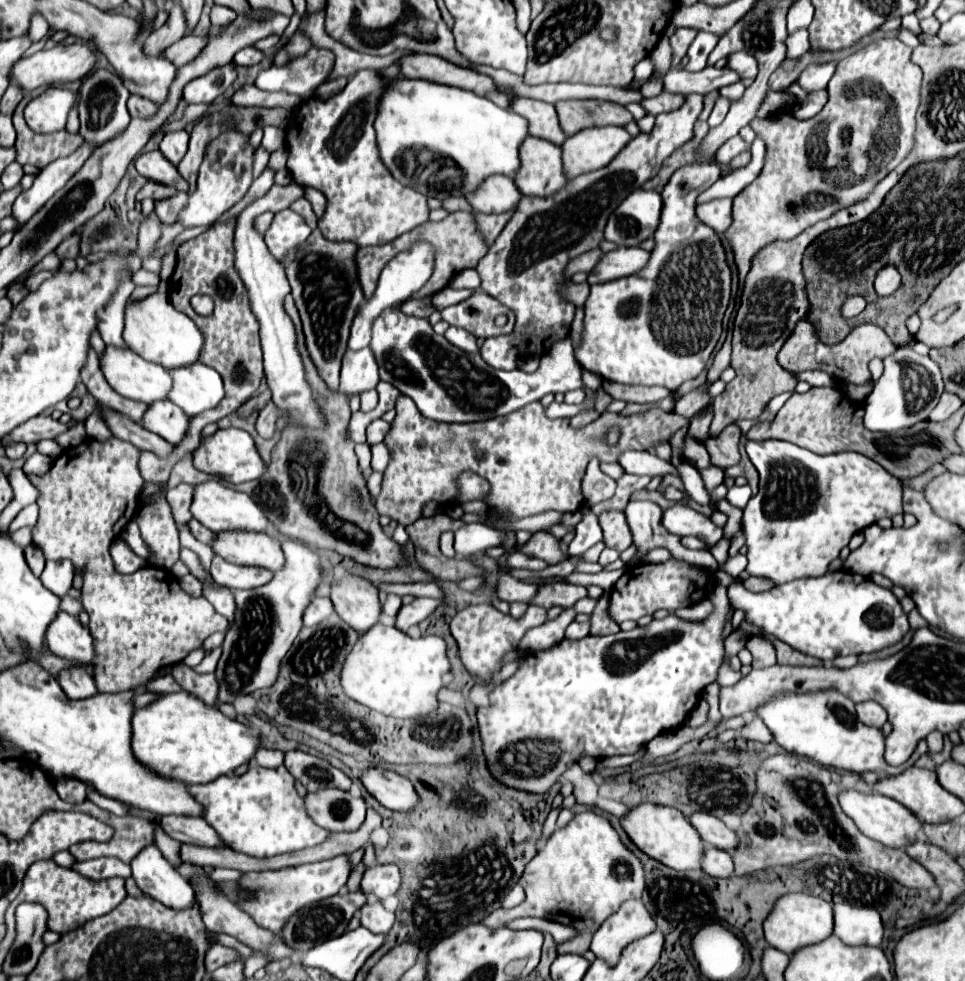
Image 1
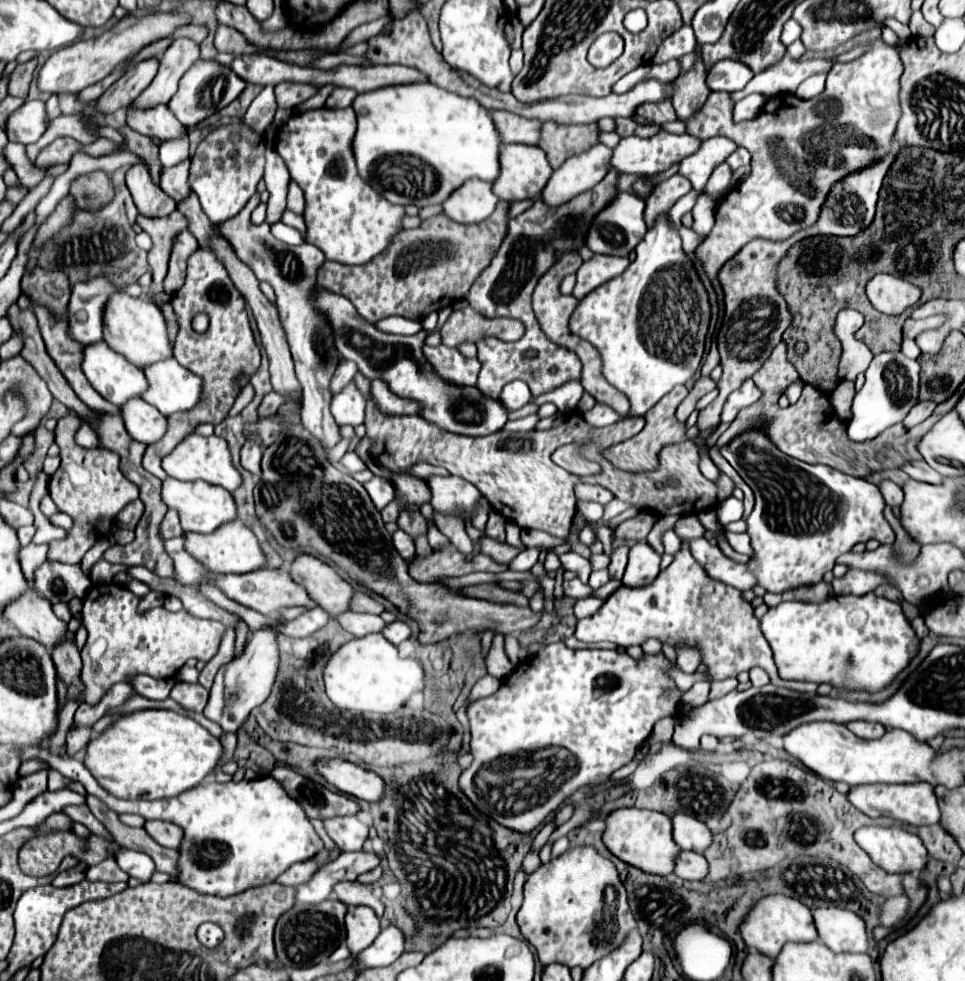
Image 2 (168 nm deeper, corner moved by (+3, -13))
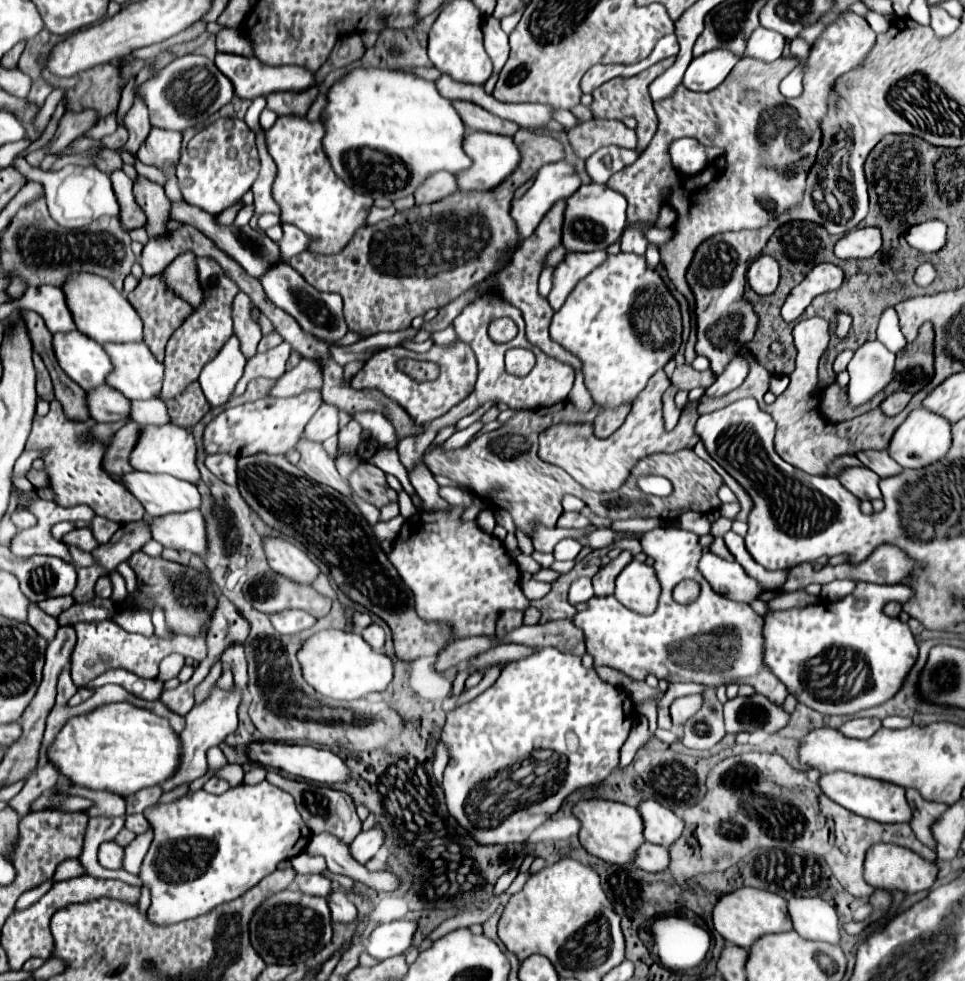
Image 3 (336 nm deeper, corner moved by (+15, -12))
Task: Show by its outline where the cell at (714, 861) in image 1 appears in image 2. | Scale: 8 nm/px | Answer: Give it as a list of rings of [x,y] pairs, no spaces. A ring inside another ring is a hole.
[[[683,851],[681,857],[677,857],[677,877],[689,879],[689,881],[705,881],[707,879],[707,859],[697,853]]]

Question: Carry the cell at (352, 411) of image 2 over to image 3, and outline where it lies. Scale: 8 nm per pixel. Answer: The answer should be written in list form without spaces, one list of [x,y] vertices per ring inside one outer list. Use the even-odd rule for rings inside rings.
[[[323,404],[313,418],[309,420],[309,424],[305,426],[305,438],[311,442],[325,442],[329,436],[335,436],[339,430],[339,416],[337,416],[337,408],[331,404]]]

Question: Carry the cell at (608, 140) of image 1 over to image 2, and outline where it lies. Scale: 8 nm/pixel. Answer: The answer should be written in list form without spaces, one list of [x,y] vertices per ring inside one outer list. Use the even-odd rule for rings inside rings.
[[[597,143],[591,149],[569,157],[559,169],[553,171],[541,199],[549,201],[549,205],[559,205],[593,189],[611,169],[611,155],[611,147]]]

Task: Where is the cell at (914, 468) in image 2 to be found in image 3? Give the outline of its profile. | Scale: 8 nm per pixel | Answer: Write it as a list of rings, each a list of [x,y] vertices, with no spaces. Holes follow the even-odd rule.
[[[865,450],[865,452],[857,452],[855,454],[863,466],[871,468],[877,476],[887,478],[887,476],[895,476],[897,472],[901,472],[903,468],[889,458],[889,454],[885,450]]]

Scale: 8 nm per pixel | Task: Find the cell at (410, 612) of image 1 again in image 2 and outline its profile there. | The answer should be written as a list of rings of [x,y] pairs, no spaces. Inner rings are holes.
[[[395,621],[395,623],[385,625],[383,635],[385,635],[385,639],[389,639],[393,645],[399,645],[401,641],[405,641],[405,639],[411,637],[411,627],[409,627],[405,621]]]

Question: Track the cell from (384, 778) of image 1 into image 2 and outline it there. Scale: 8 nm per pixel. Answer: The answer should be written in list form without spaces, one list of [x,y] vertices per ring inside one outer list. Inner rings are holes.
[[[321,759],[317,763],[317,771],[335,785],[341,793],[355,795],[367,803],[379,803],[385,795],[385,781],[351,761],[345,759]]]

